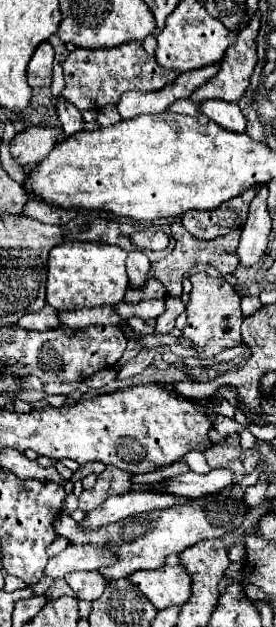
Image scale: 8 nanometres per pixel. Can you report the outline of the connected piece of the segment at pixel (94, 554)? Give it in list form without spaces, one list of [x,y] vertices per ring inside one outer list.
[[[70,544],[60,554],[52,556],[44,568],[44,576],[58,580],[64,578],[68,572],[76,570],[96,570],[98,566],[108,566],[110,554],[100,554],[94,544]]]

